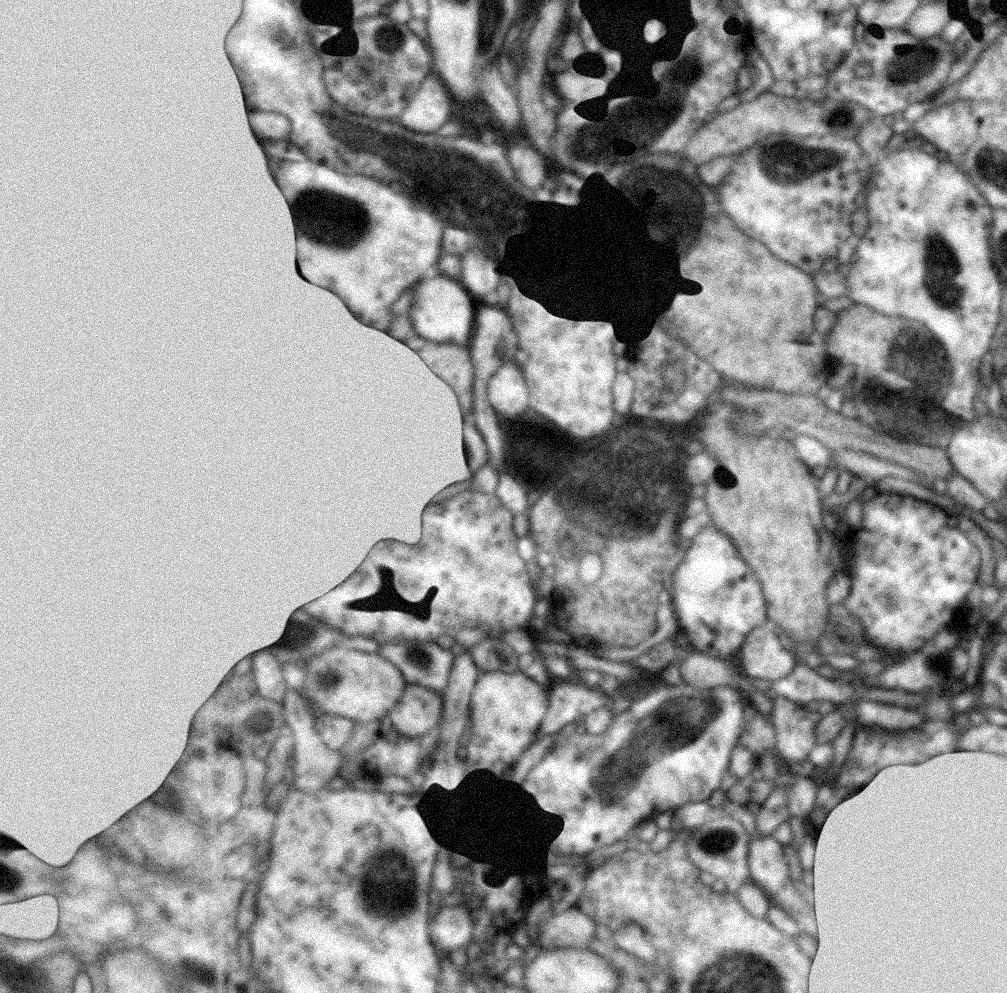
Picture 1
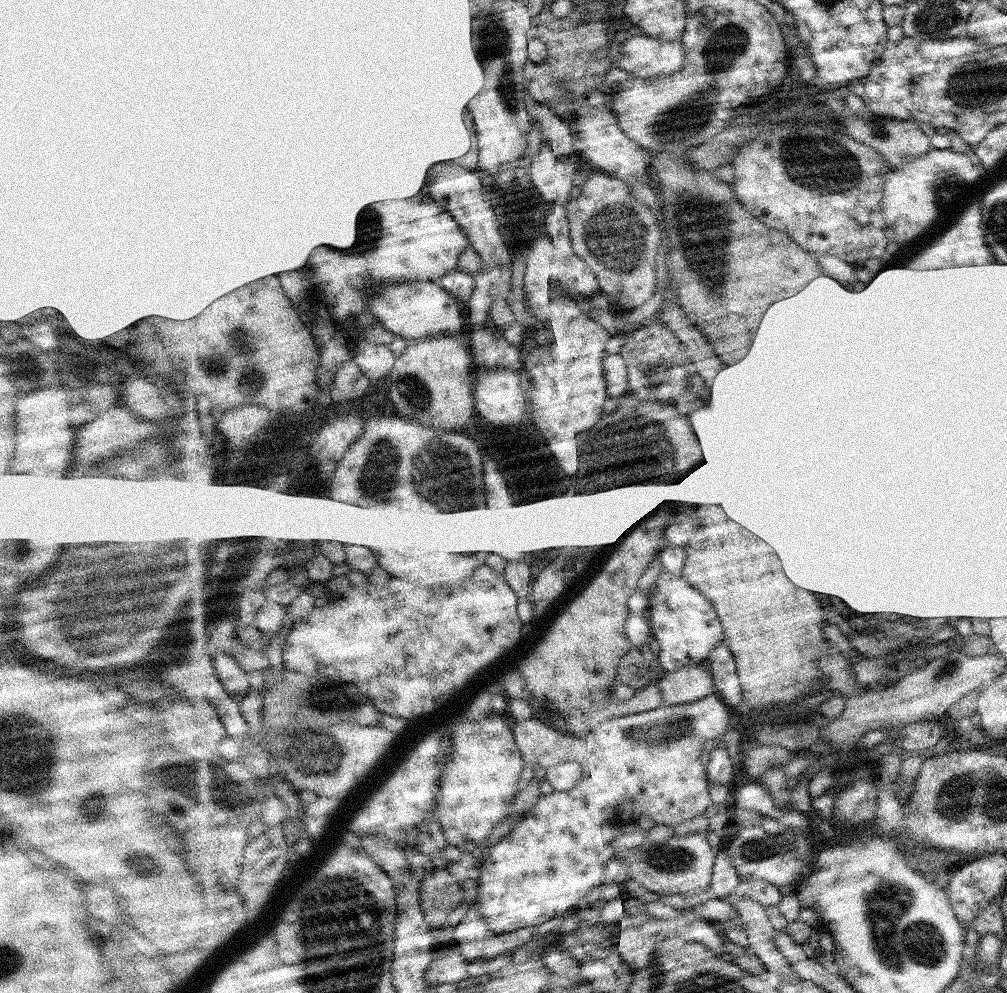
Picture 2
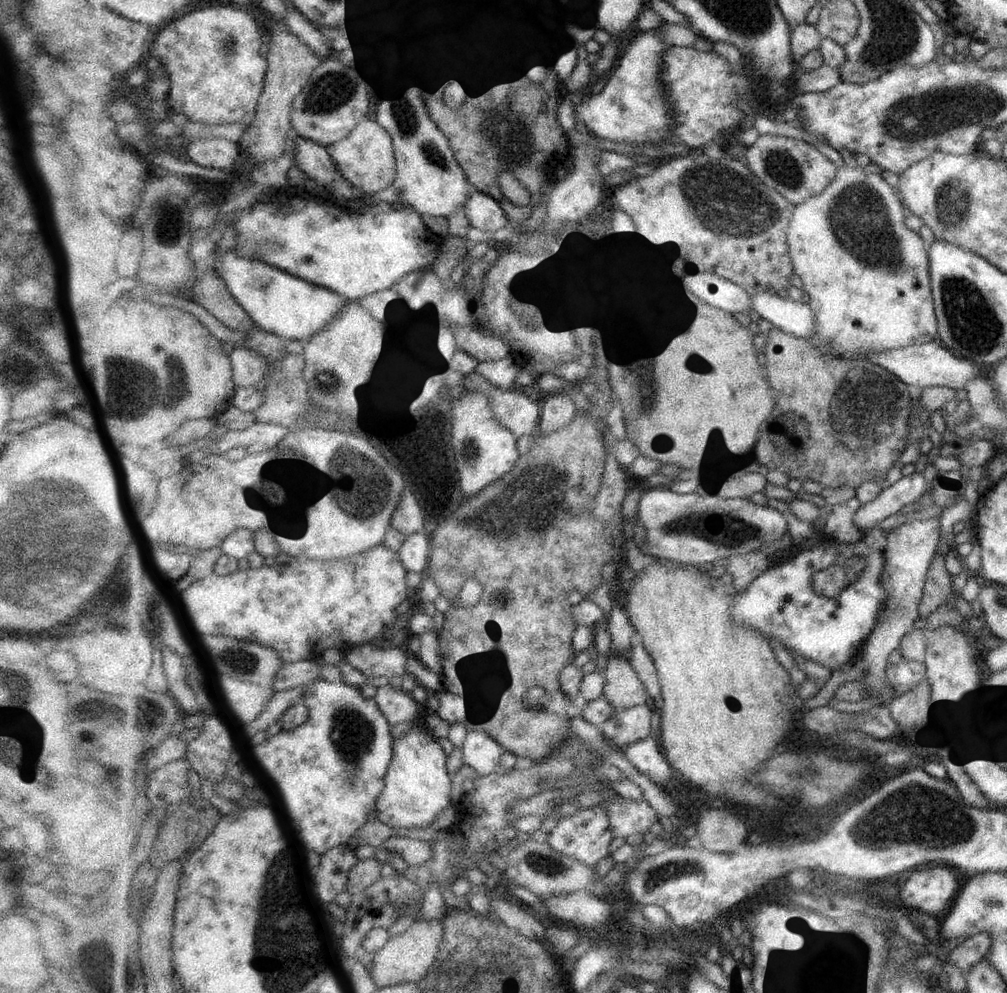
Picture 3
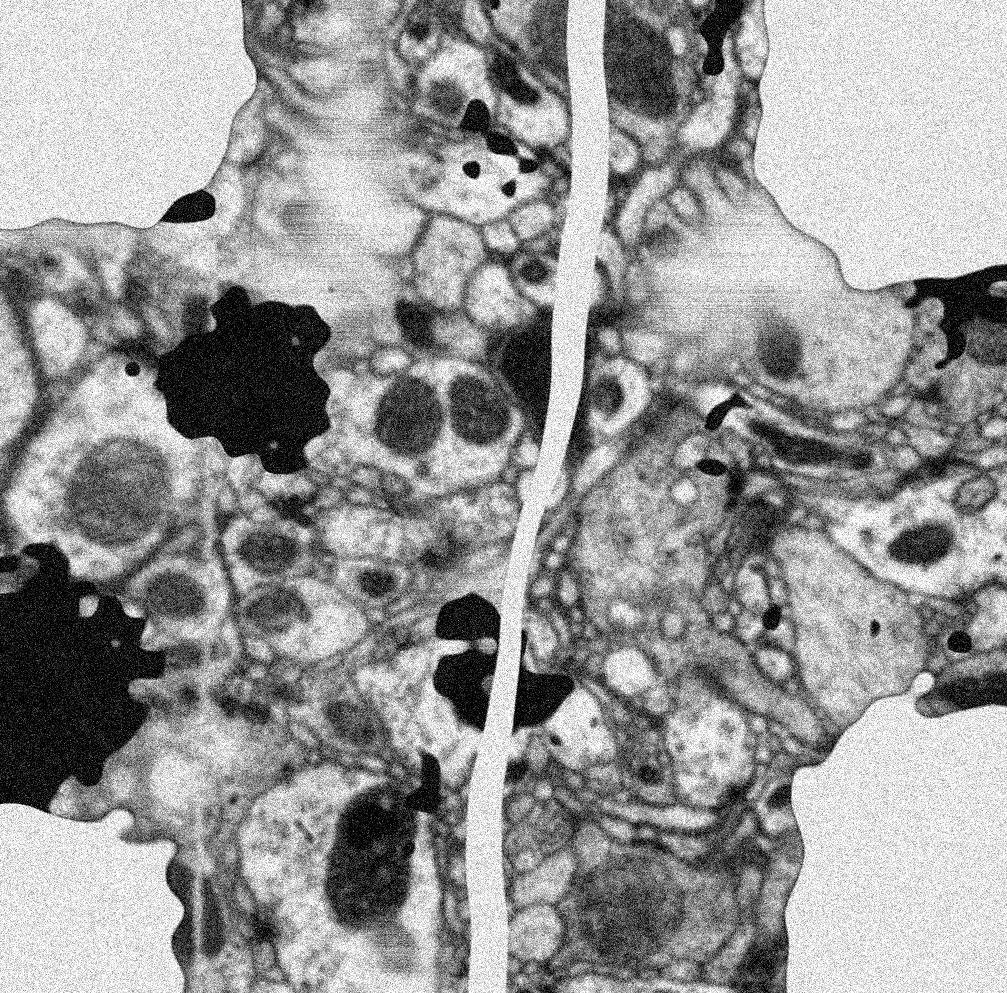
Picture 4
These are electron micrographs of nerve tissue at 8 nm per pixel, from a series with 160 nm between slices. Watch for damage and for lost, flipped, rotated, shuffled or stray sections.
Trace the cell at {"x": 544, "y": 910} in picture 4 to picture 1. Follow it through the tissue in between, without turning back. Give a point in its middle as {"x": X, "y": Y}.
{"x": 563, "y": 979}

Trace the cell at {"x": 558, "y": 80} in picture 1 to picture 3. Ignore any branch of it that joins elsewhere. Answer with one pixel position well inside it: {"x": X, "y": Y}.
{"x": 632, "y": 109}

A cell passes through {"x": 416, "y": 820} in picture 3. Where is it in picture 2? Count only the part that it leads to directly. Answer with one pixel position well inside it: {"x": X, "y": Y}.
{"x": 486, "y": 757}

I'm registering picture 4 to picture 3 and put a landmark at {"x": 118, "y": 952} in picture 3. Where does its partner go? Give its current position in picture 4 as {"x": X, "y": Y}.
{"x": 195, "y": 889}

